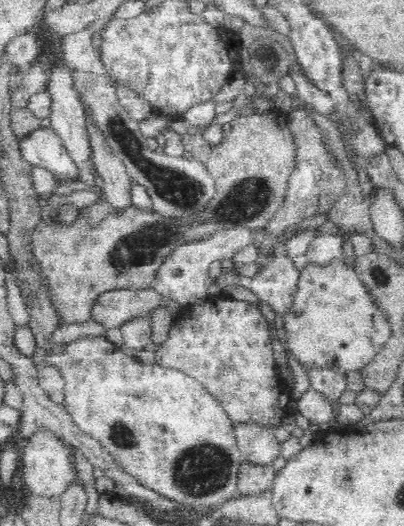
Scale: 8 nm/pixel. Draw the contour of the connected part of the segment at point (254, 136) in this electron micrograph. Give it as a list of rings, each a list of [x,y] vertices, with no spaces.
[[[275,106],[262,113],[254,112],[241,115],[232,120],[231,129],[224,139],[212,148],[205,161],[208,173],[215,179],[217,187],[216,197],[212,200],[209,210],[200,219],[184,221],[168,219],[158,215],[154,210],[140,210],[133,205],[123,214],[116,214],[114,210],[105,222],[95,226],[88,226],[84,220],[76,220],[73,225],[59,222],[48,226],[38,222],[30,235],[30,249],[41,263],[43,271],[49,279],[49,287],[53,291],[52,304],[64,321],[65,325],[82,323],[92,317],[92,310],[96,300],[103,293],[117,289],[144,290],[152,287],[156,267],[168,255],[168,249],[180,245],[184,241],[207,238],[218,229],[242,226],[252,231],[260,231],[282,211],[288,191],[288,182],[298,160],[298,141],[288,129],[286,113]]]

